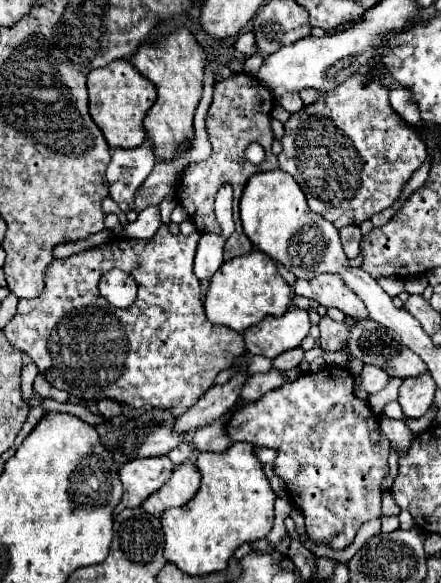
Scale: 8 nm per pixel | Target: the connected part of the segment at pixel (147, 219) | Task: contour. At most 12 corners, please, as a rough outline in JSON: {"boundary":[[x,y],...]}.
{"boundary":[[158,206],[144,208],[136,222],[120,226],[128,238],[152,238],[160,226]]}

